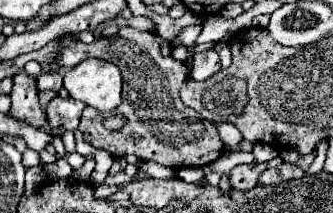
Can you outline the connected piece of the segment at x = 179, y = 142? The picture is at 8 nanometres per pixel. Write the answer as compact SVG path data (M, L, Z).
M130 25L118 27L116 35L98 37L92 43L82 43L74 35L62 35L60 39L60 59L56 61L62 67L74 67L88 57L98 57L112 61L122 71L124 89L122 103L116 113L126 117L126 125L118 131L104 129L102 115L96 115L90 107L84 109L80 131L92 135L92 145L110 151L114 157L126 153L136 155L144 161L156 161L164 167L206 167L224 153L224 143L218 137L218 129L212 121L198 123L202 117L188 105L182 103L178 91L184 83L186 63L172 57L170 41L160 35L138 31Z

